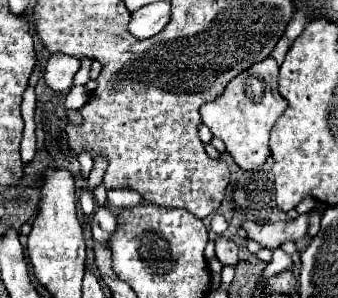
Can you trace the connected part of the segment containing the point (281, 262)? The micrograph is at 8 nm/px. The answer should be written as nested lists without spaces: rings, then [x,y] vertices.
[[[277,249],[277,251],[273,251],[273,259],[267,263],[267,267],[263,269],[263,281],[267,281],[271,275],[275,275],[275,273],[281,273],[281,271],[285,271],[287,267],[291,265],[291,257],[285,253],[285,251],[281,251],[281,249]]]

